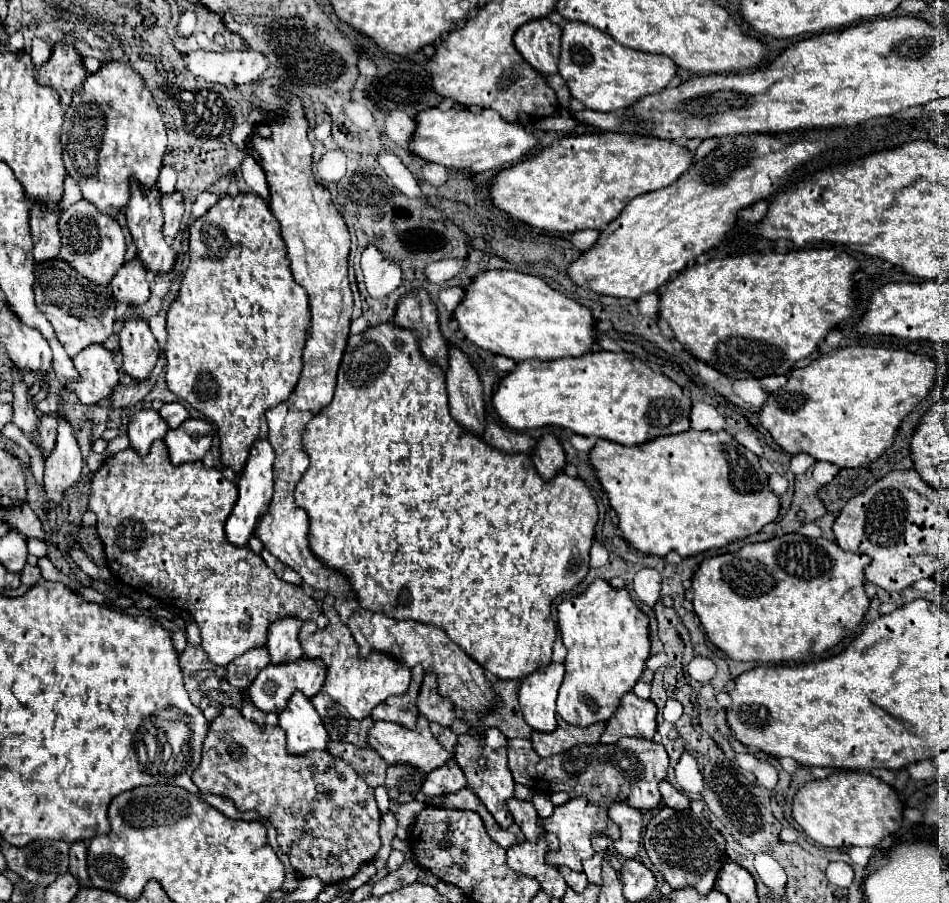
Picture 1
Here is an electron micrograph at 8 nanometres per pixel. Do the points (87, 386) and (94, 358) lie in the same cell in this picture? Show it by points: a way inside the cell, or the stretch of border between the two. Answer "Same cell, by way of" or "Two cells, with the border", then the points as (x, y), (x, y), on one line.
Same cell, by way of (92, 372)

